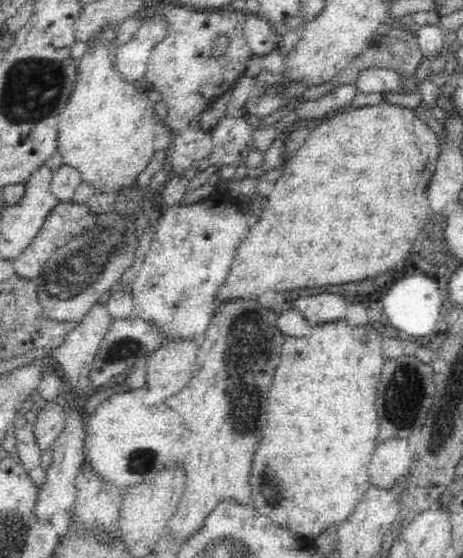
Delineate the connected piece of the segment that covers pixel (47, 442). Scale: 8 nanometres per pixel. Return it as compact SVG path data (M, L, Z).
M63 402L49 403L37 414L36 422L33 424L33 433L41 452L51 448L58 436L62 434L66 418L66 404Z

